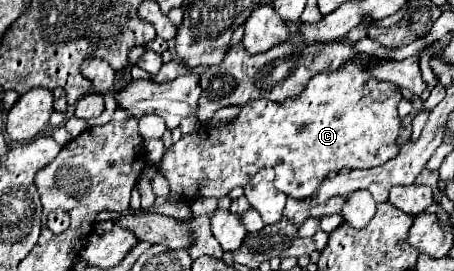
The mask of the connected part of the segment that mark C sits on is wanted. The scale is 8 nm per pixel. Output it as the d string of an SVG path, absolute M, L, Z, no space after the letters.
M359 55L343 63L341 69L333 73L319 73L309 81L305 91L293 99L281 103L267 99L249 101L249 105L241 109L239 117L223 129L205 125L193 135L183 135L165 151L159 163L159 173L169 181L171 191L179 197L221 199L233 187L245 187L259 169L273 165L277 189L291 197L309 197L331 171L371 169L387 163L399 153L397 141L403 125L397 115L397 103L401 99L401 89L375 79L369 67L369 57Z

